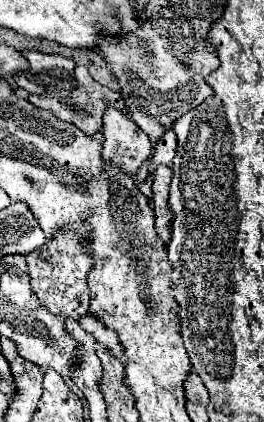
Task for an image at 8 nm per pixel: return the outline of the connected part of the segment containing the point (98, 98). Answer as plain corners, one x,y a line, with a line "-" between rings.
76,66
74,68
74,74
76,74
76,86
72,90
68,90
68,92
66,90
58,90
58,92
50,92
50,94
30,94
28,96
28,102
34,104
36,108
50,110
56,118
74,124
78,130
82,130
88,136
94,136
94,134
98,134
104,128
102,116
104,116
104,110
108,106
120,110
122,114
128,114
122,96
118,92
110,90
110,88
98,86
98,82
92,80
92,76
88,74
88,70
84,66

